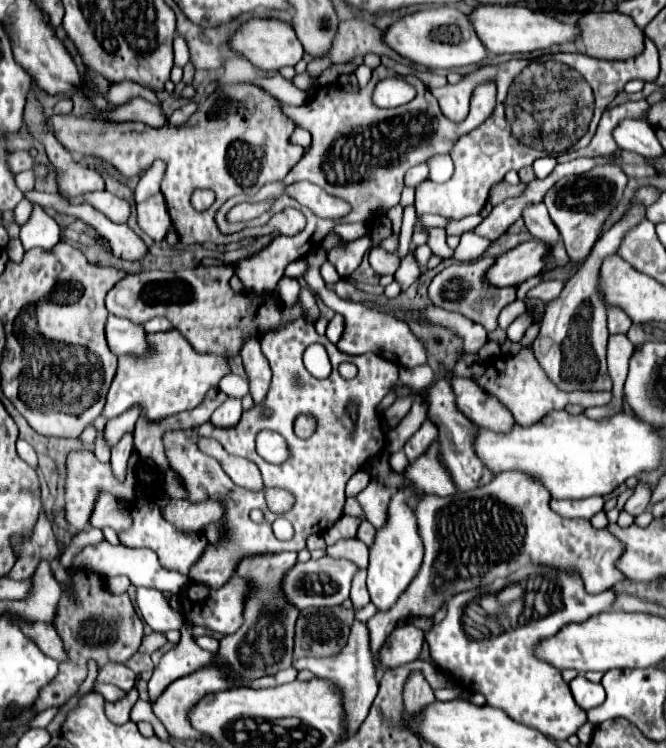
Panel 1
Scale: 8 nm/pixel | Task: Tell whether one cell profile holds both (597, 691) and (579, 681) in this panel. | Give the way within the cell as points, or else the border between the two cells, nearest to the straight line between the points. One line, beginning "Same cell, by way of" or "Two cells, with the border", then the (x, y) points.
Same cell, by way of (588, 686)

